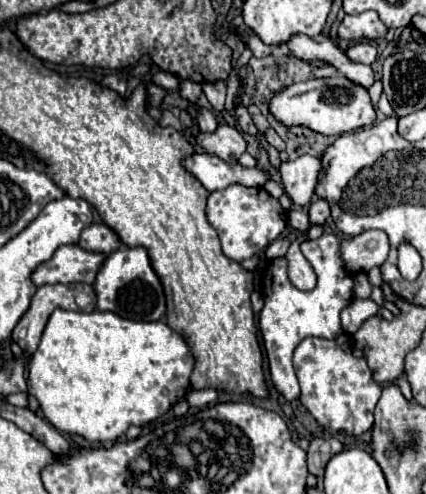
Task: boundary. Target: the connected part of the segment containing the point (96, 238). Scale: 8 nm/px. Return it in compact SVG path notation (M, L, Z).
M99 223L99 225L89 225L83 229L81 239L79 239L79 247L87 249L87 251L95 251L95 253L103 253L109 255L113 251L119 249L119 237L115 235L115 231L111 231L107 225Z

